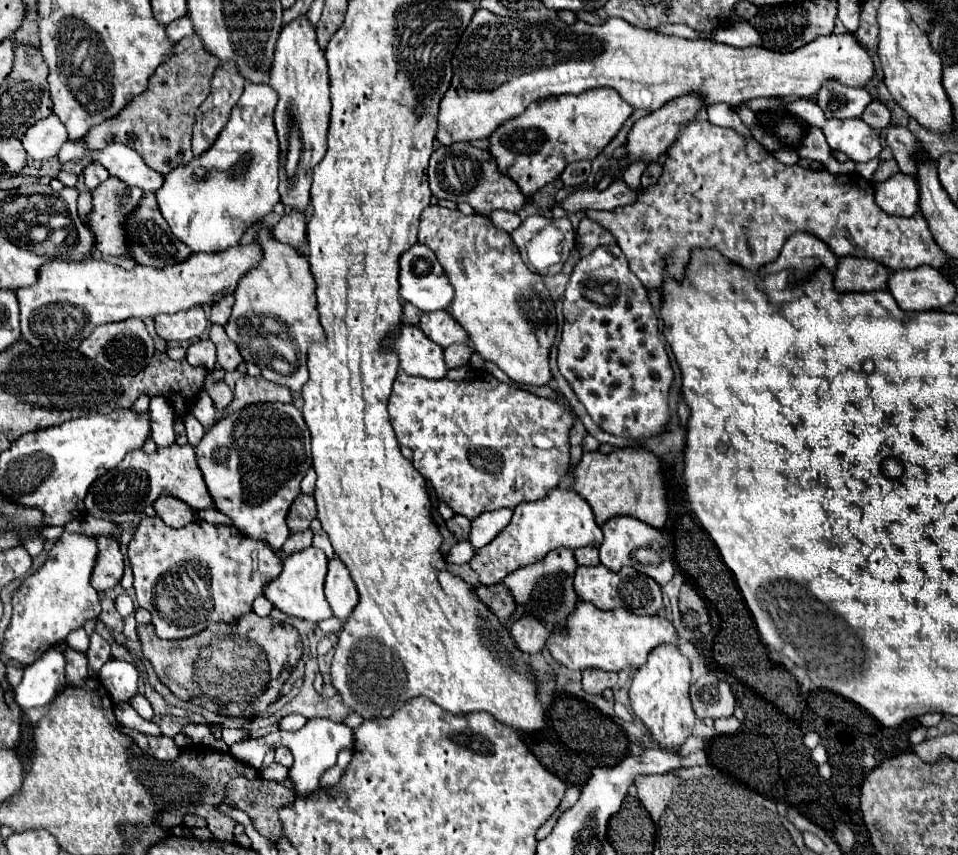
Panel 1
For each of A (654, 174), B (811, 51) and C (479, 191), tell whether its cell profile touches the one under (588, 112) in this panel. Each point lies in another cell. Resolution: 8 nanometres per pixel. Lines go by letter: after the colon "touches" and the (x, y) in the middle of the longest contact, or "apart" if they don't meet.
A: apart
B: touches (567, 95)
C: touches (507, 175)

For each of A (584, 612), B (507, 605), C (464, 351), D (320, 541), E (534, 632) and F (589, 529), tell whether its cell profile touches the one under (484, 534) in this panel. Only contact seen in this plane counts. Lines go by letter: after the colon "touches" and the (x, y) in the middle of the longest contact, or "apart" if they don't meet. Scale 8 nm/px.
A: apart
B: apart
C: apart
D: apart
E: apart
F: touches (499, 532)

